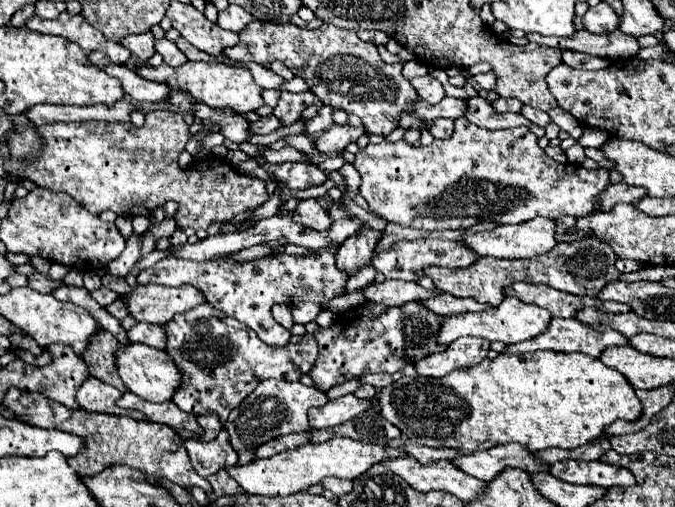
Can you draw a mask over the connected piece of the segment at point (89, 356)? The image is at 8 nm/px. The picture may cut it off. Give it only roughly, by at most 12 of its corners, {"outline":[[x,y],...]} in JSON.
{"outline":[[109,332],[93,340],[81,358],[91,376],[125,394],[117,372],[117,340]]}

